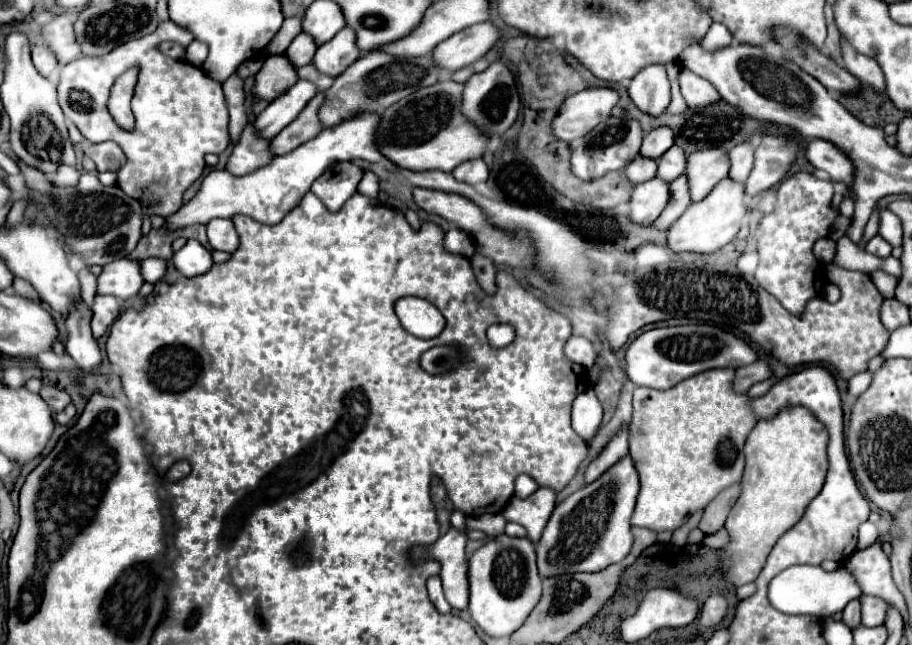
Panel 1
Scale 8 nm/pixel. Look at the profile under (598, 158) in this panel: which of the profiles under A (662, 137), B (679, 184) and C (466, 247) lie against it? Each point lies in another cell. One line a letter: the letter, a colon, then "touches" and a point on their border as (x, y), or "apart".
A: touches (640, 144)
B: apart
C: apart

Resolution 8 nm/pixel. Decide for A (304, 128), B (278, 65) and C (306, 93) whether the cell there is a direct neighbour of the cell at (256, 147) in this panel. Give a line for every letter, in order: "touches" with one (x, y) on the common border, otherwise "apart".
A: touches (269, 149)
B: apart
C: touches (255, 134)

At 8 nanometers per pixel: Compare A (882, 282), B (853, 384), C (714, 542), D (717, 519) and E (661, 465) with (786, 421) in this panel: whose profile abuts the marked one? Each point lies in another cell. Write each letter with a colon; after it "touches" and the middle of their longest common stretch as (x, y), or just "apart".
A: apart
B: apart
C: touches (728, 537)
D: touches (733, 504)
E: touches (743, 452)

